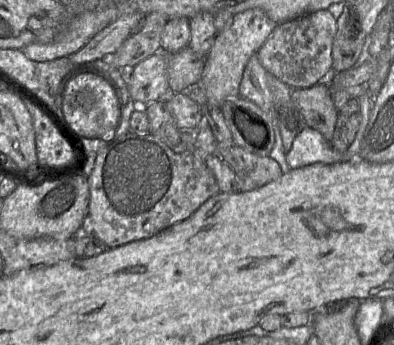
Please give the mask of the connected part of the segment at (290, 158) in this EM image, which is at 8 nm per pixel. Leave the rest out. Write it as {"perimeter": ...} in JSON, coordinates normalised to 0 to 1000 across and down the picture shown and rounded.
{"perimeter":[[[779,368],[749,397],[739,432],[726,446],[726,467],[739,490],[751,490],[799,472],[845,475],[911,458],[926,374],[909,371],[883,432],[860,441],[807,380]]]}

